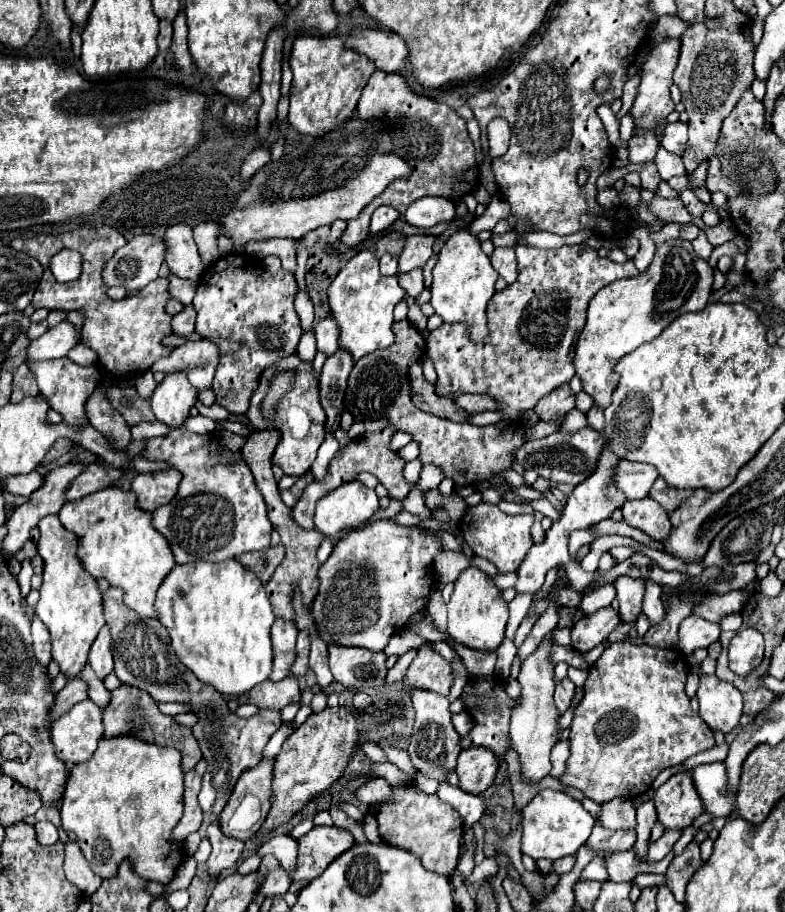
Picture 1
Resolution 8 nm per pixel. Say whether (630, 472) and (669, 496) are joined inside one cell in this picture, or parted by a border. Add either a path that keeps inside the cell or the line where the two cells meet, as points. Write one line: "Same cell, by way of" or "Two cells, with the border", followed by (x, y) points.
Two cells, with the border (648, 496), (649, 488), (652, 488), (654, 481), (656, 481), (656, 479), (659, 476)

